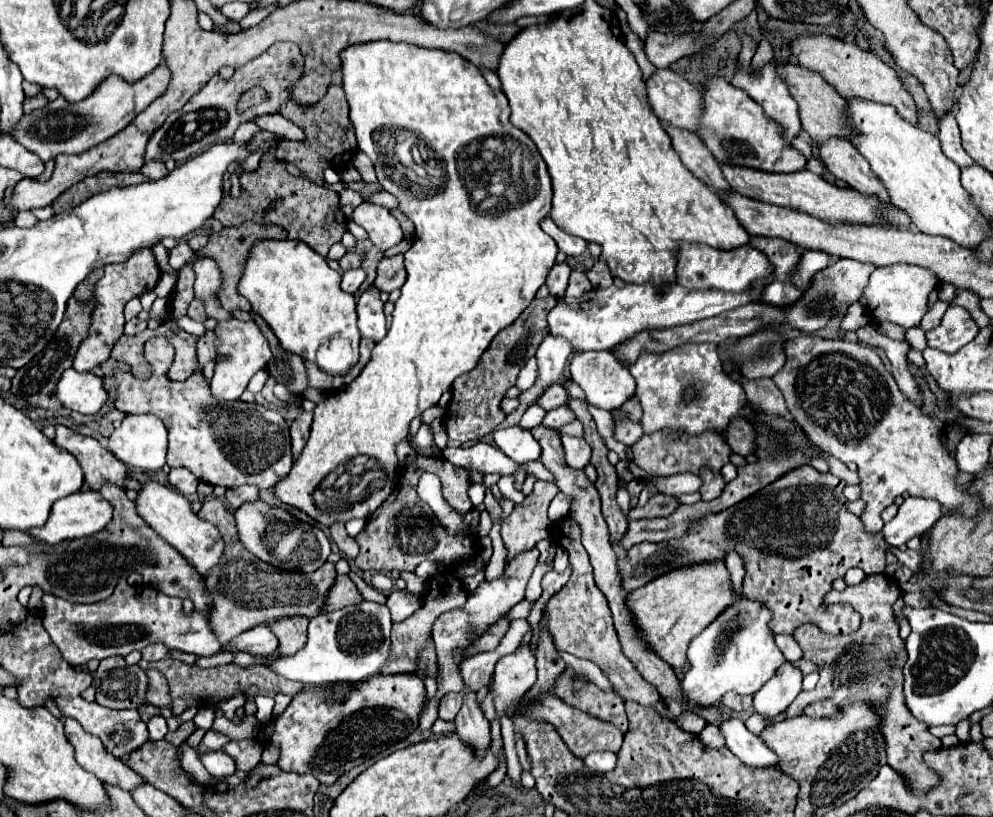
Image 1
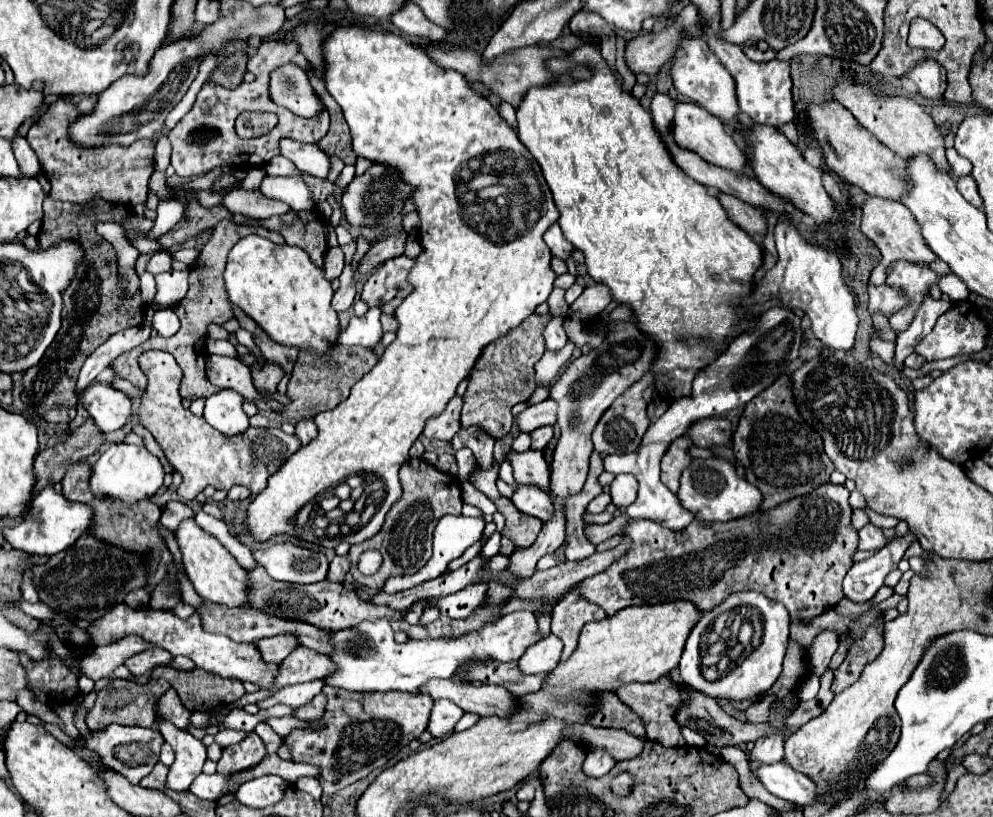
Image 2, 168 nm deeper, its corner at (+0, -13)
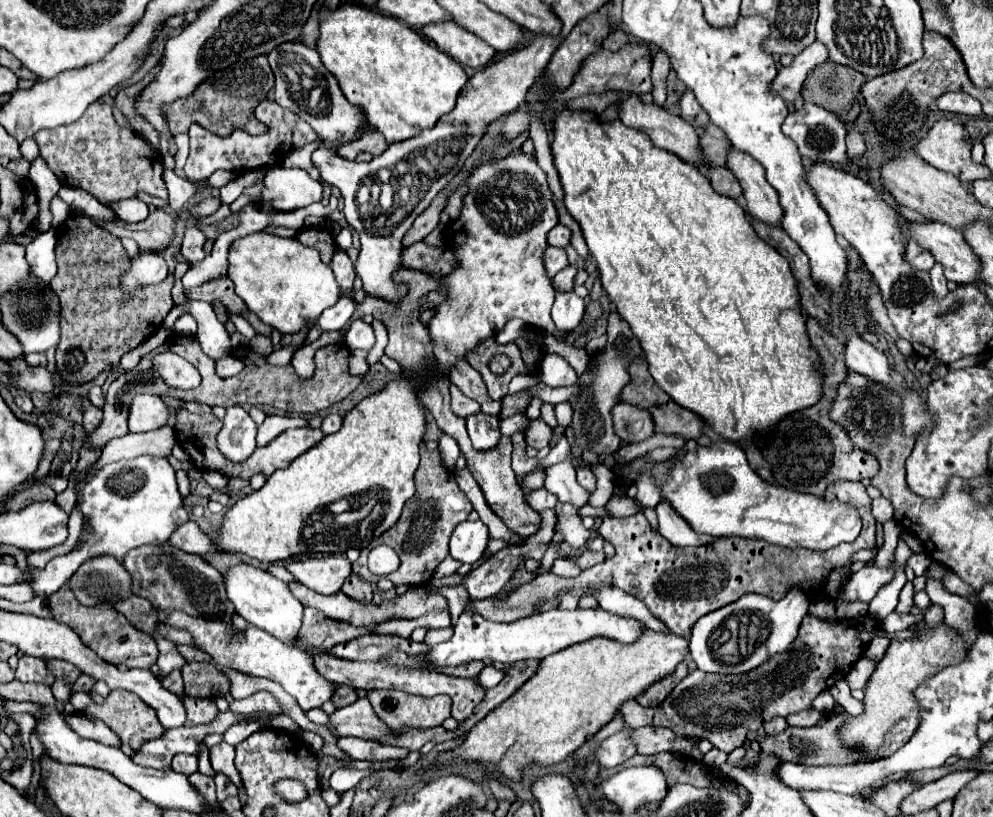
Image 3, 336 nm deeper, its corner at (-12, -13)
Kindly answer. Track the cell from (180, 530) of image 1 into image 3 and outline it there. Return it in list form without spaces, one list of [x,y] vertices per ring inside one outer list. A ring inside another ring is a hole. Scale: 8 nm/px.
[[[238,564],[238,566],[230,568],[230,572],[224,574],[224,582],[226,582],[228,598],[236,606],[236,612],[246,622],[250,622],[256,628],[266,630],[268,634],[272,634],[274,638],[278,638],[286,646],[296,644],[298,630],[302,626],[302,610],[304,610],[304,606],[298,602],[298,598],[294,598],[288,584],[274,578],[270,572],[254,568],[250,564]]]

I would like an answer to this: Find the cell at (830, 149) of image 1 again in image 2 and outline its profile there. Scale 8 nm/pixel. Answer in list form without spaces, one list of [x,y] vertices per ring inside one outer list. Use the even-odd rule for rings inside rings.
[[[866,194],[866,200],[862,204],[860,230],[882,252],[882,260],[872,271],[869,278],[870,282],[876,286],[885,283],[887,277],[885,272],[886,266],[896,262],[896,260],[908,260],[908,262],[932,262],[932,260],[936,260],[934,252],[930,248],[926,248],[924,238],[920,236],[920,228],[918,228],[916,220],[912,220],[912,214],[904,208],[904,204],[900,204],[896,200],[886,200],[886,198],[878,198],[878,196]]]

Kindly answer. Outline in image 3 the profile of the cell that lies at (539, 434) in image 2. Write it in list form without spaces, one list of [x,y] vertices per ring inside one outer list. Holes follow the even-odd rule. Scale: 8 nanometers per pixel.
[[[536,418],[536,420],[530,422],[530,426],[526,430],[528,446],[534,446],[536,450],[542,450],[544,446],[550,444],[550,438],[552,438],[552,428],[542,418]]]

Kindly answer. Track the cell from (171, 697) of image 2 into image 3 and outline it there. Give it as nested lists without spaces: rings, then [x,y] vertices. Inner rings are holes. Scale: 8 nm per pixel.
[[[184,696],[184,708],[188,718],[184,726],[198,726],[198,724],[212,724],[218,716],[218,708],[210,698],[190,698]]]

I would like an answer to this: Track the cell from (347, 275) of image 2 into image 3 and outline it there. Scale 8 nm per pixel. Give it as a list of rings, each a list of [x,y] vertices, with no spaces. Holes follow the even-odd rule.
[[[340,298],[332,308],[326,308],[318,320],[320,328],[324,332],[342,330],[342,326],[352,318],[354,314],[354,302],[350,298]]]

